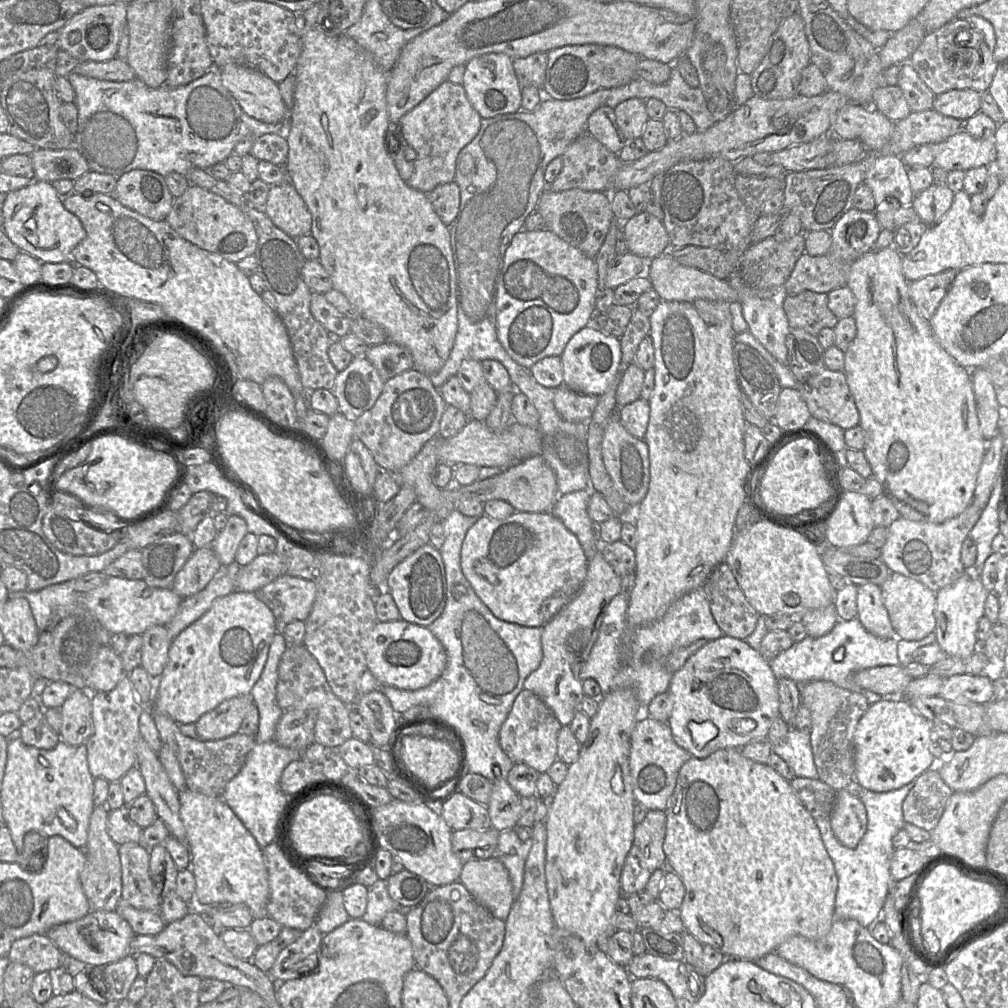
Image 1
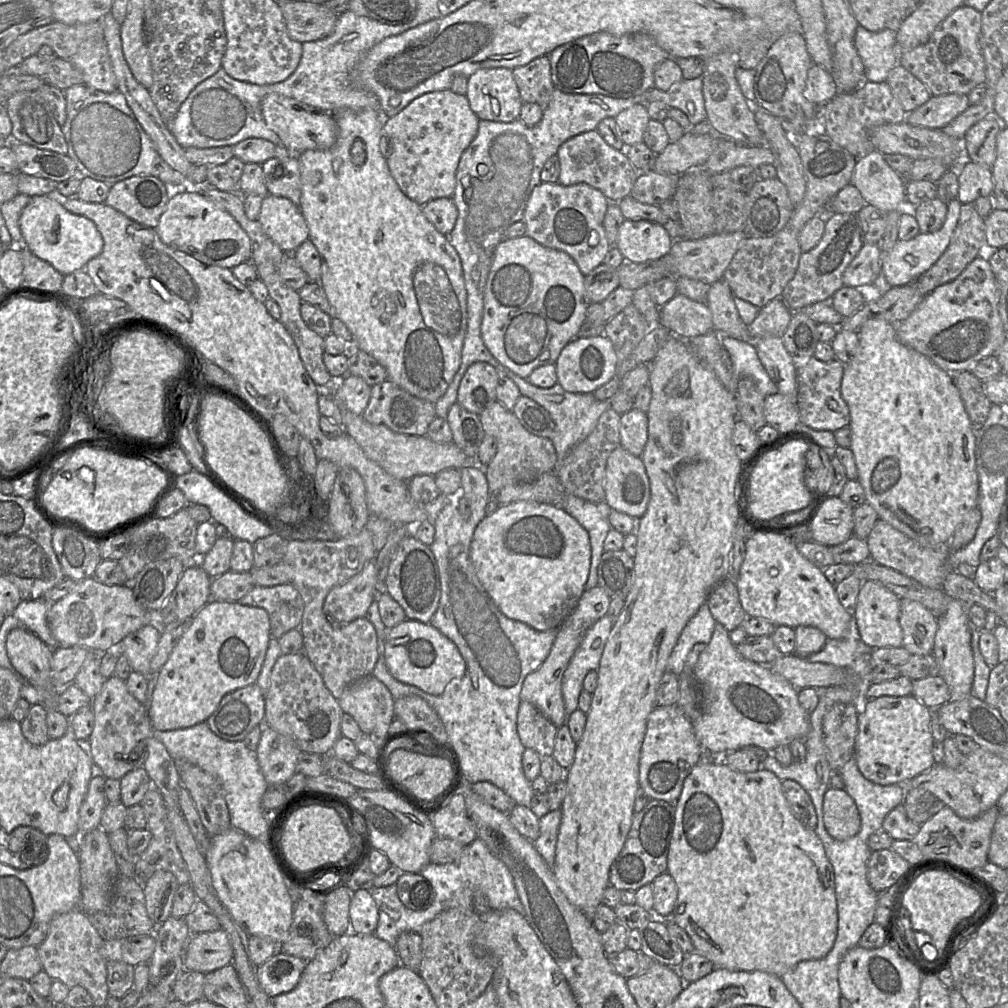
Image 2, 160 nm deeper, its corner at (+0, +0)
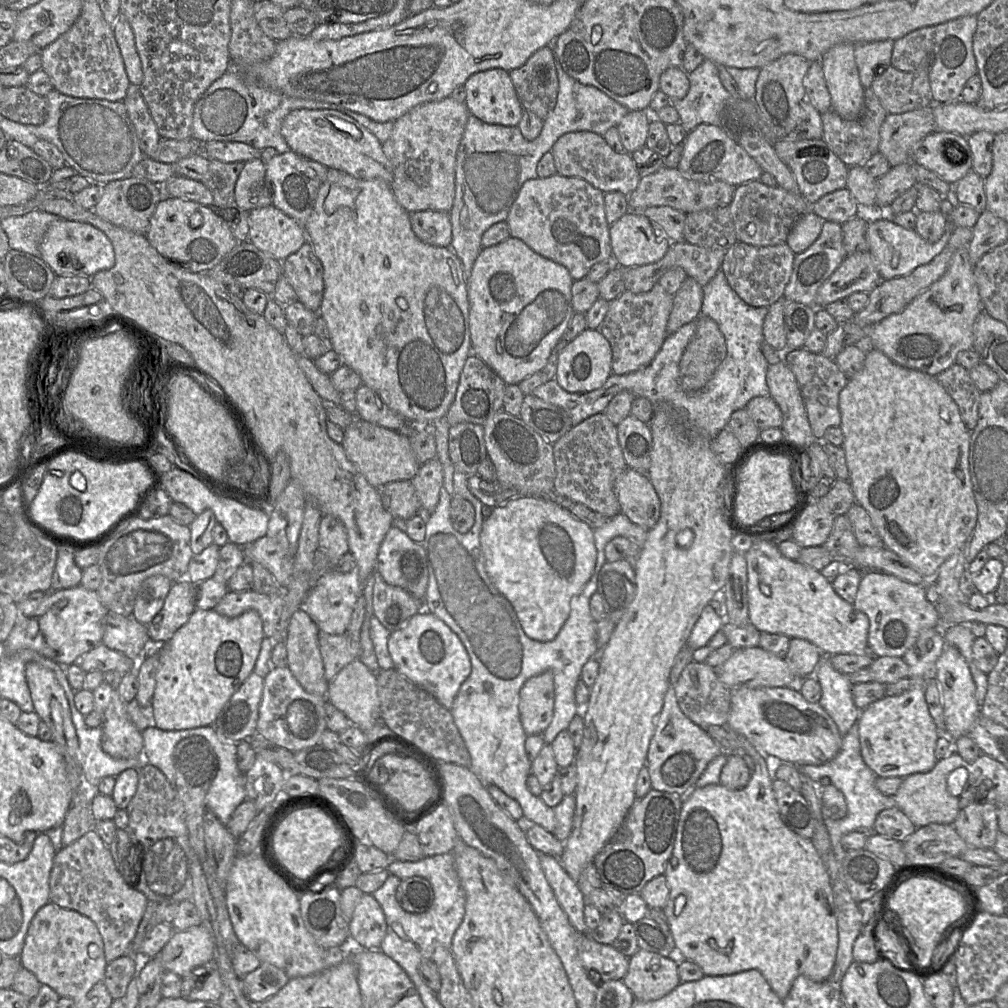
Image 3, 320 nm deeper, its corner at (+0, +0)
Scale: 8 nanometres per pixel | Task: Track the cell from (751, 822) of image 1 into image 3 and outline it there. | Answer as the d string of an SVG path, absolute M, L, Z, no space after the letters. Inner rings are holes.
M741 734L737 745L754 762L754 771L745 787L731 790L720 783L711 784L693 788L684 797L673 852L664 873L669 896L663 911L679 960L696 963L706 976L759 970L784 1000L799 975L823 982L833 971L838 950L833 888L812 840L796 834L780 817L772 786L772 761Z

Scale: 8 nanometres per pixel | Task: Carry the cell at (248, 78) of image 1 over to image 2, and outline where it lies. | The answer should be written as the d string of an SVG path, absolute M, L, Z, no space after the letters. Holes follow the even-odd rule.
M278 93L266 95L261 101L261 110L267 126L279 136L282 145L292 154L300 154L306 150L325 150L335 143L337 126L330 112Z

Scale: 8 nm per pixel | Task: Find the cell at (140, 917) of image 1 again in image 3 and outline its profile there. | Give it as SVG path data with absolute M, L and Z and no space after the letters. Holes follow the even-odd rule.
M91 829L78 840L56 852L49 878L49 890L50 902L62 908L75 910L87 916L96 924L103 939L107 963L128 952L144 915L148 899L143 893L131 888L125 882L115 866L108 846L102 841L95 830Z

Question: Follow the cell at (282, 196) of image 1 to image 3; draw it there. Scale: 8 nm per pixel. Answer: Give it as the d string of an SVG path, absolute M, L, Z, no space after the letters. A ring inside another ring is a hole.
M273 204L251 210L248 225L247 241L280 261L307 242L303 226Z

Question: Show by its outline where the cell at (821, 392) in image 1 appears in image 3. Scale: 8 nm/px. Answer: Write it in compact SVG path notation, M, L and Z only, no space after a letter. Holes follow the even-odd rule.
M804 348L786 350L783 353L783 361L791 369L799 385L813 437L815 440L822 441L828 428L839 427L841 424L839 394L849 379L833 359Z

